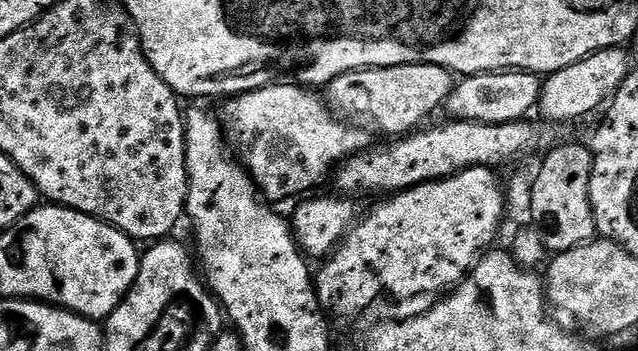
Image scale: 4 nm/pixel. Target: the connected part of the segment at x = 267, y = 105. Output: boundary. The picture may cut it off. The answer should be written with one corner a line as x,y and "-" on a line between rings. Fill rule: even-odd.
271,84
247,94
227,97
221,103
220,121
229,145
236,151
237,157
249,172
250,179
257,186
258,193
267,203
279,204
285,198
297,199
299,196
309,195
313,186
320,185
329,174
331,177
335,167
371,145
369,136
364,131
357,130
362,128
339,120
329,105
319,95
318,99
314,93
313,89
303,88
298,84

